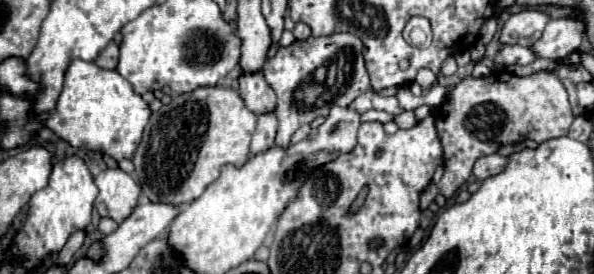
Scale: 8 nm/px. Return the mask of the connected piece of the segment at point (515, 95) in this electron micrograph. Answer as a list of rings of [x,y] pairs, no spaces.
[[[495,72],[489,76],[467,76],[453,90],[435,112],[437,134],[443,144],[445,174],[439,182],[439,192],[445,198],[455,196],[461,184],[471,176],[477,158],[495,154],[501,144],[519,144],[523,140],[545,142],[549,138],[567,136],[573,122],[573,110],[567,90],[555,72],[533,72],[529,76],[515,76]]]

